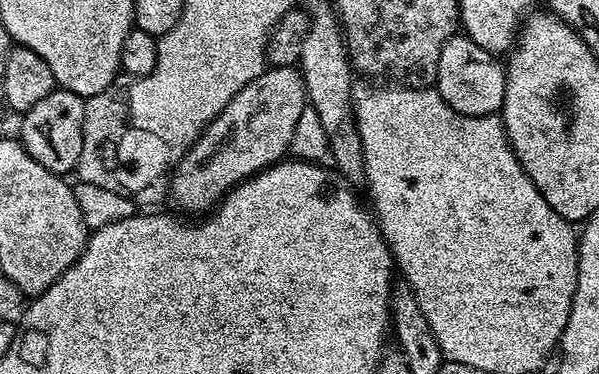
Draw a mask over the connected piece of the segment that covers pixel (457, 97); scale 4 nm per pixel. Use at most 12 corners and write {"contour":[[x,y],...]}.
{"contour":[[464,33],[433,82],[456,113],[498,115],[505,66]]}

